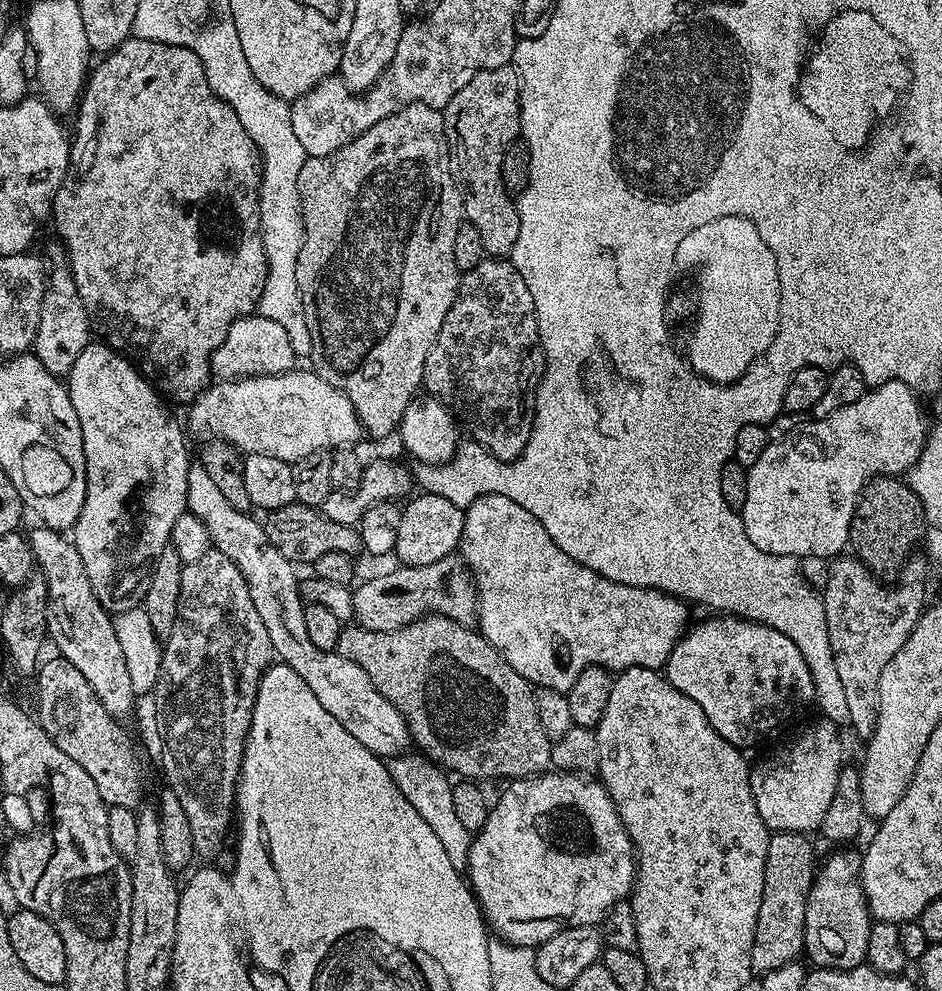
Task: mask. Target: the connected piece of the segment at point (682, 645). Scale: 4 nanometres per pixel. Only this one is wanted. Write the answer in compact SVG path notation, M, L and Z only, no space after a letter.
M731 614L716 619L720 620L704 620L701 624L693 623L691 627L685 631L670 654L666 665L666 675L668 681L670 681L679 692L686 694L686 698L692 698L694 702L698 702L698 706L702 706L702 714L706 714L710 726L714 726L714 730L717 734L722 738L726 738L726 742L730 742L735 748L749 750L748 748L754 747L759 740L766 739L779 724L786 723L799 708L804 708L807 704L811 705L813 701L815 701L816 691L814 690L814 682L812 681L810 670L806 666L806 658L802 658L798 646L794 646L794 642L790 642L790 638L786 638L786 634L782 634L778 630L774 630L765 624L757 624L751 620L737 618Z

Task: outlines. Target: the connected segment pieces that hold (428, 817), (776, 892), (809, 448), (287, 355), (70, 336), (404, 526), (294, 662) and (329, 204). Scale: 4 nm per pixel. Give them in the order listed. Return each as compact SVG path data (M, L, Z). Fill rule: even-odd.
M406 759L402 764L402 770L393 771L393 780L399 786L401 794L418 811L419 816L434 830L434 834L438 835L451 864L457 870L463 869L468 862L471 833L458 820L458 814L454 811L451 781L447 780L444 776L446 774L435 763L423 759Z
M772 832L768 837L762 906L754 930L752 966L757 973L776 972L804 952L806 902L818 871L817 849L802 832Z
M891 380L869 387L858 402L842 406L826 418L809 419L809 424L802 425L797 432L768 443L766 450L762 450L762 458L747 469L742 519L750 542L754 542L758 550L775 556L817 556L824 561L839 557L843 553L840 551L849 547L848 535L856 503L865 486L876 476L899 477L907 473L920 457L926 439L926 424L924 428L924 416L916 399L917 393L909 384Z
M253 314L235 320L223 342L216 347L210 361L210 372L216 378L243 378L246 376L277 376L297 367L298 357L290 344L290 334L270 322L270 318Z
M63 247L50 249L46 255L46 264L50 271L46 276L40 307L34 355L42 362L42 366L46 366L46 370L50 370L50 374L64 378L78 360L78 354L82 354L82 350L86 350L93 339L94 325L82 306L82 298L78 298L72 269L68 267L67 251Z
M433 492L419 495L405 506L404 512L402 508L396 525L394 556L400 559L401 565L410 568L425 568L440 560L448 560L451 552L459 549L464 533L465 509L454 506L450 498L442 498Z
M288 616L286 636L280 645L274 648L275 655L283 663L304 679L310 690L318 698L318 702L334 719L362 746L366 746L374 755L389 758L395 752L403 750L410 744L408 728L402 728L406 719L391 702L374 686L374 682L353 660L336 650L325 650L318 654L310 642L306 642L306 618L304 616Z
M407 104L402 110L398 110L394 114L390 114L386 118L382 118L382 122L378 122L374 126L370 126L370 130L366 130L361 136L356 136L346 146L339 148L334 154L329 156L309 156L302 166L302 174L298 174L298 194L302 202L302 214L304 215L304 241L302 242L302 250L298 250L298 290L302 294L302 306L306 314L306 326L310 326L310 334L312 335L312 355L311 363L314 362L314 371L326 382L330 382L330 386L334 386L338 390L342 390L350 398L350 402L356 408L356 417L360 419L361 429L365 433L368 432L376 440L384 440L388 435L397 431L400 419L403 418L405 410L412 405L413 400L417 399L418 393L421 391L424 383L424 367L426 366L426 354L430 354L430 350L434 346L434 342L438 338L438 330L442 330L442 322L446 322L446 314L450 314L450 306L454 306L456 301L456 293L460 291L460 267L454 262L454 237L457 236L461 224L465 223L464 218L464 195L460 192L459 183L454 175L454 165L452 162L452 152L450 151L450 141L448 133L444 131L444 114L441 109L431 108L425 104Z

